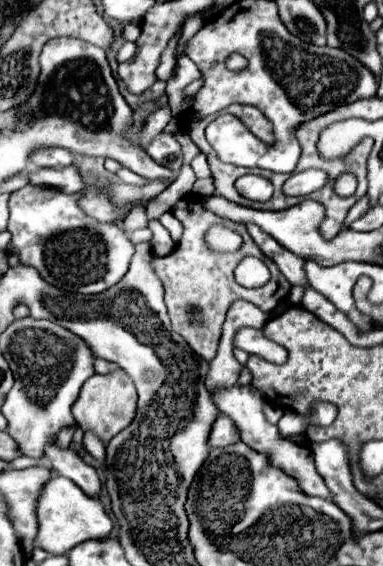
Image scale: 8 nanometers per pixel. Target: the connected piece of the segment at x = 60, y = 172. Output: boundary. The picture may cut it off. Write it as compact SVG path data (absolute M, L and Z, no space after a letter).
M65 166L65 168L39 168L29 174L31 184L35 186L49 186L63 192L81 192L85 190L85 182L79 174L79 168Z

